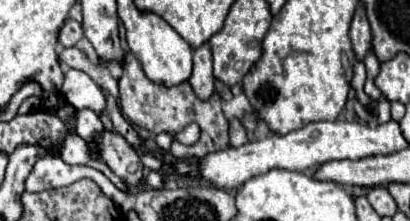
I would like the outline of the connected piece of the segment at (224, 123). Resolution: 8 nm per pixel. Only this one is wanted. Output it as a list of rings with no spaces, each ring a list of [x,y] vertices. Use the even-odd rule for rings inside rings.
[[[130,51],[124,55],[122,69],[124,69],[124,73],[118,79],[120,109],[132,125],[146,129],[150,133],[170,133],[170,135],[180,133],[190,123],[200,125],[202,137],[196,145],[188,147],[188,145],[182,145],[178,141],[172,141],[172,155],[176,159],[202,159],[212,151],[220,151],[220,149],[228,147],[228,141],[230,141],[228,139],[228,119],[222,113],[222,97],[218,93],[214,93],[206,101],[200,101],[196,97],[196,93],[192,91],[188,81],[182,81],[180,85],[174,85],[174,87],[158,85],[144,75],[138,59]]]

